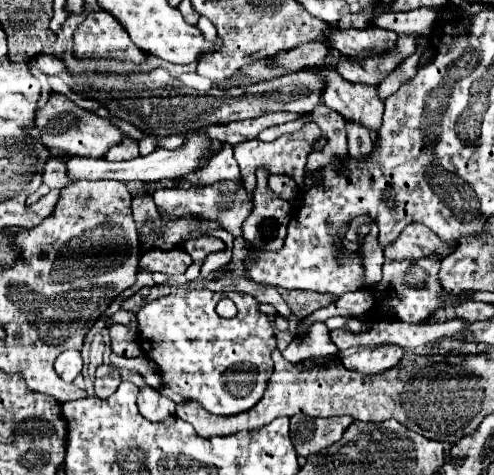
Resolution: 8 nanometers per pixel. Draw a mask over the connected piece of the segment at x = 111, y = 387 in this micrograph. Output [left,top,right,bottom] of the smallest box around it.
[94,365,120,397]

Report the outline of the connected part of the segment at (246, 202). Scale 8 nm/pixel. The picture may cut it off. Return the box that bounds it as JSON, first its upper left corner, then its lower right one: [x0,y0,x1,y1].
[152,181,252,237]

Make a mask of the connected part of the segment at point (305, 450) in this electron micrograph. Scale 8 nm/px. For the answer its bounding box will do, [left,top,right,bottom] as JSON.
[290,415,352,457]

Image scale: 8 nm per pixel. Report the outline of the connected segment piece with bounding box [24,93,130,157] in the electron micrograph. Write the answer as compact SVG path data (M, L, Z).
M62 93L50 95L50 99L46 101L46 105L36 109L36 117L34 117L32 127L26 127L24 131L26 131L26 135L34 135L34 139L38 139L38 143L42 143L44 147L48 147L48 149L54 151L56 155L88 155L88 157L104 157L106 151L108 151L114 143L118 143L118 139L130 137L130 135L124 135L122 129L120 129L110 117L98 117L96 113L90 113L90 111L78 107L72 99L68 99L68 97L62 95Z

